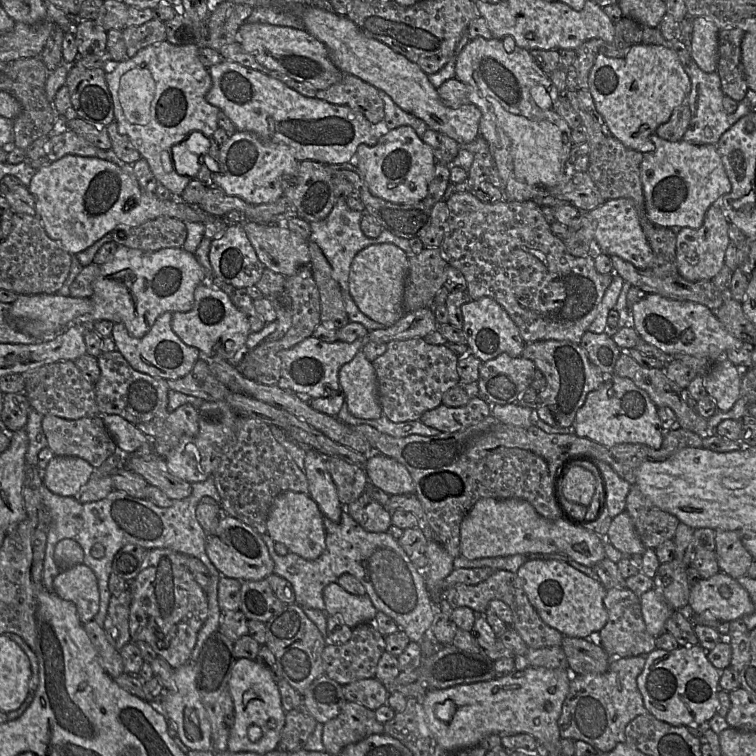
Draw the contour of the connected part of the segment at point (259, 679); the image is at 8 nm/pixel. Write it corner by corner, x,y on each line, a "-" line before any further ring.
238,658
232,668
228,690
234,703
235,719
230,728
227,750
260,754
277,750
286,712
271,673
257,660

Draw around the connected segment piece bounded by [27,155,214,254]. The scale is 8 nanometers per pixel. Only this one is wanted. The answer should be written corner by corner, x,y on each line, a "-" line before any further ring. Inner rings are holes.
67,155
37,169
29,185
37,216
47,234
70,254
77,254
117,227
135,227
160,216
183,222
205,223
214,217
202,208
164,200
139,186
131,167
76,155

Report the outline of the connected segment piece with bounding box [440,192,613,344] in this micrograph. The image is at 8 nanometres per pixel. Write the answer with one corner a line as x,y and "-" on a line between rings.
472,192
452,194
447,200
449,217
441,243
449,265
459,269
467,282
472,300
489,296
495,299
518,326
525,343
542,340
569,340
579,344
596,317
599,304
612,281
612,274
599,273
594,256
571,255
564,241
554,235
550,224
534,201
501,200
494,204
480,201

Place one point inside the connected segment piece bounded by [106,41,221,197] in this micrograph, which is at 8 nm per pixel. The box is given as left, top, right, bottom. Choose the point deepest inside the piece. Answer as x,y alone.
159,95

